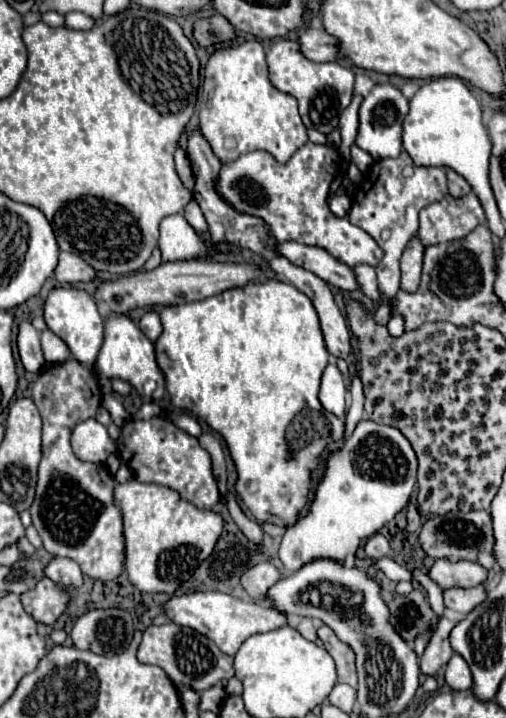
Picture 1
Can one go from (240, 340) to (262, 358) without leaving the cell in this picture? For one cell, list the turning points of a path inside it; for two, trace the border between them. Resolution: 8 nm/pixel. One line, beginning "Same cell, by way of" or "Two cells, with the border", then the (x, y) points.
Same cell, by way of (251, 345)

